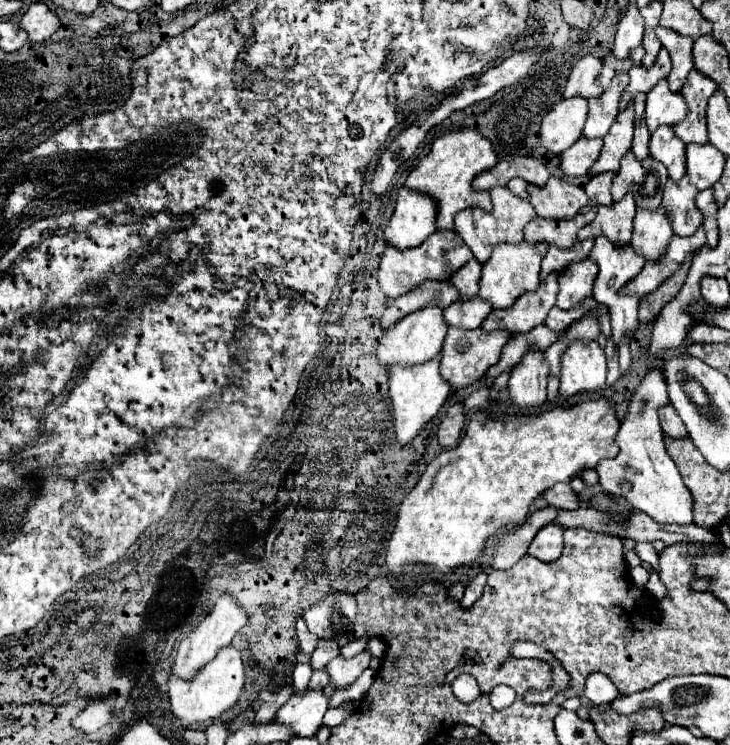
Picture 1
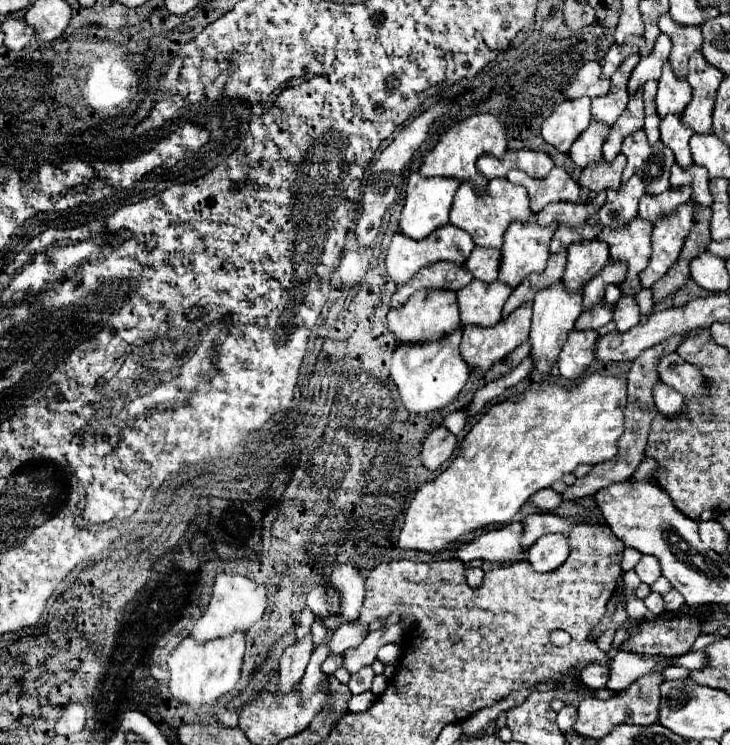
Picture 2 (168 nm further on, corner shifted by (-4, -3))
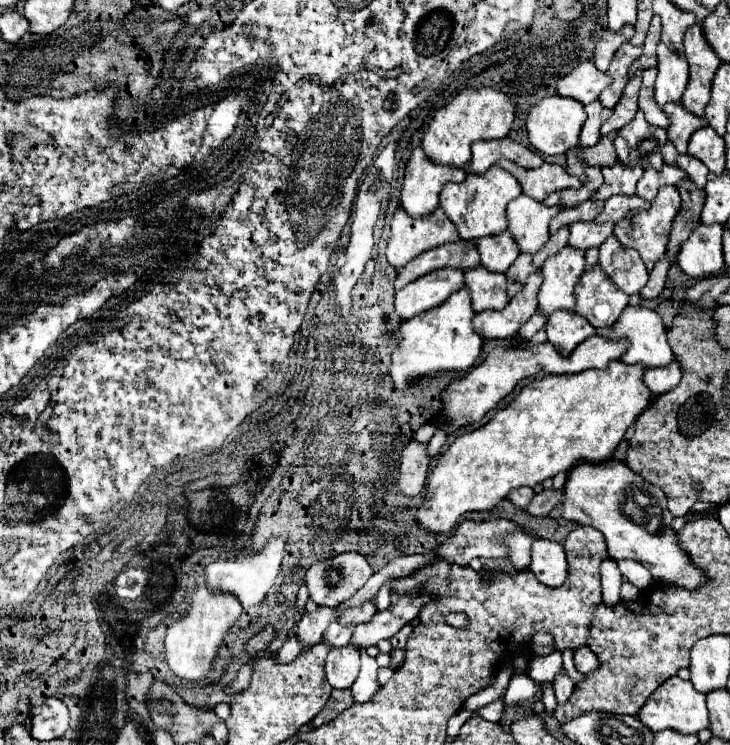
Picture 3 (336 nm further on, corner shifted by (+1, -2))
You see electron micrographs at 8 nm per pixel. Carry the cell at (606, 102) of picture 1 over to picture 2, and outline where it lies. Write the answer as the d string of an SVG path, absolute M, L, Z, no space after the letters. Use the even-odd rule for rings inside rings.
M633 54L625 62L621 62L621 66L611 76L611 90L609 90L609 94L601 96L601 98L593 98L591 112L593 112L595 120L603 120L609 126L613 126L615 120L621 116L621 112L625 110L625 106L629 102L627 80L629 80L629 74L633 72L633 68L637 66L639 60L641 60L641 56Z

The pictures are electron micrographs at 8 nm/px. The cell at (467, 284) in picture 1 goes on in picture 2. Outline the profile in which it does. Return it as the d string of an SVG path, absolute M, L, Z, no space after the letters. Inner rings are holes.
M475 246L471 256L467 258L465 266L475 278L479 278L483 282L493 282L493 280L497 280L497 266L501 266L501 248L489 250L489 248Z

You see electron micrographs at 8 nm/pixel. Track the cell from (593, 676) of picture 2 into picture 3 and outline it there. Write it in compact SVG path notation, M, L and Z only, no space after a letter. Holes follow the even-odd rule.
M580 647L574 651L574 663L580 673L594 673L600 667L598 657L592 653L590 647Z

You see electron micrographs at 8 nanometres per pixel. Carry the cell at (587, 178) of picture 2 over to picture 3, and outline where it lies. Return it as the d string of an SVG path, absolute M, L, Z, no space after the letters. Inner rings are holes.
M614 133L604 135L594 147L574 147L566 153L568 157L568 173L586 183L588 167L608 167L618 161L614 149Z

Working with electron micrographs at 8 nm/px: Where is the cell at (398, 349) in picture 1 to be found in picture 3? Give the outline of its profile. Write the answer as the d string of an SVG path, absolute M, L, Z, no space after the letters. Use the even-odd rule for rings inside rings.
M442 269L440 273L428 273L412 285L406 285L396 293L396 313L400 319L412 319L414 315L426 313L442 305L450 295L458 293L464 287L464 275L456 269Z

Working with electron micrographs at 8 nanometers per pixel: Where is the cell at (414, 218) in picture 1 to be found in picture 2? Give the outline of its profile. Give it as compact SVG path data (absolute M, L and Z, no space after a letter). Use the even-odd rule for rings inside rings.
M413 172L409 176L407 198L405 198L405 206L399 220L401 232L413 240L423 240L439 226L445 226L449 222L449 208L459 184L461 182L453 182L451 178L425 178L419 172Z

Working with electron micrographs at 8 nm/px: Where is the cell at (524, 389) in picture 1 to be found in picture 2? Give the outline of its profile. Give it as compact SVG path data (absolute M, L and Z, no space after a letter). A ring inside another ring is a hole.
M559 282L557 286L547 286L545 290L541 290L541 294L537 294L535 304L533 304L533 322L531 322L531 356L535 358L535 370L533 372L549 372L551 364L557 362L559 350L567 338L567 334L575 328L575 320L581 316L583 312L583 304L581 304L581 290L567 290L563 282Z

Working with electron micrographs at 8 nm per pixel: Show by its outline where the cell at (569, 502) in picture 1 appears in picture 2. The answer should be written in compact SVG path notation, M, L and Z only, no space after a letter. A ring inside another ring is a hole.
M545 488L545 490L539 490L537 494L533 494L533 498L529 498L529 502L533 502L541 510L553 510L563 502L563 498L555 490Z

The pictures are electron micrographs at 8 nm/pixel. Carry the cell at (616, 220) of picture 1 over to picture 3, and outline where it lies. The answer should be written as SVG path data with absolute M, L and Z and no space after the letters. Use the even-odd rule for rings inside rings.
M612 165L602 167L604 183L602 187L592 195L596 201L606 201L612 195L634 195L636 183L642 177L642 169L628 169L624 165Z

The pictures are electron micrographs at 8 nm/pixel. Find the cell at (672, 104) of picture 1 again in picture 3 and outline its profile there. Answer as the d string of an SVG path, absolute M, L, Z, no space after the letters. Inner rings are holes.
M664 43L658 45L658 77L656 77L656 103L658 107L664 107L666 103L680 103L684 91L688 85L688 63L686 57L680 57L680 53L672 53Z

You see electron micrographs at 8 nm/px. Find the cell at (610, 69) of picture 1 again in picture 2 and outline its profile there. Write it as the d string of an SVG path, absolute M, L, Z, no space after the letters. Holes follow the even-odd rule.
M613 44L609 48L609 52L605 54L605 58L601 60L601 66L603 66L603 78L611 78L613 72L617 70L617 66L629 58L631 54L637 54L639 48L637 46L629 46L629 44Z

